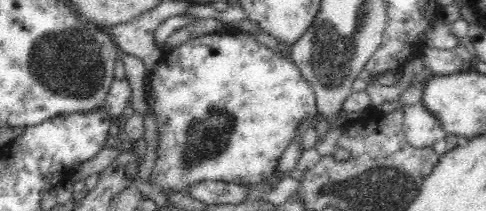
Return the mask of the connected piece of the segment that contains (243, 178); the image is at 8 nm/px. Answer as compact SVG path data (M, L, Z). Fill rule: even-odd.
M225 28L214 33L206 33L194 38L190 38L178 45L175 49L166 51L156 67L148 74L149 89L154 99L154 108L149 111L154 112L154 117L158 121L158 159L149 177L152 184L160 188L162 192L176 191L185 194L187 188L196 184L197 181L224 181L236 184L257 184L272 176L277 167L280 157L294 135L298 123L306 117L312 115L317 118L318 106L316 96L308 80L300 73L296 64L288 57L274 52L264 44L254 38L254 35L242 32L241 30L229 30Z

